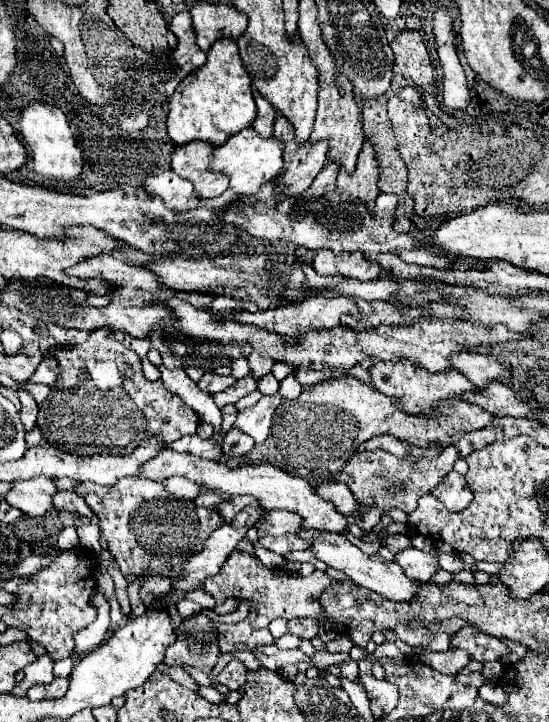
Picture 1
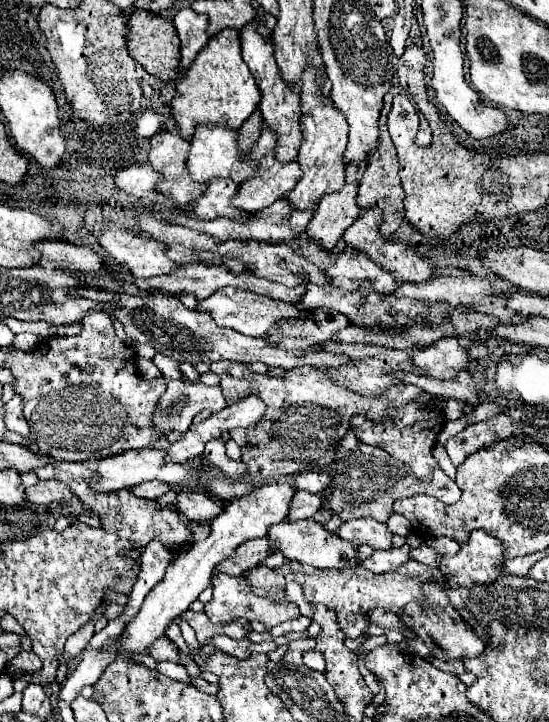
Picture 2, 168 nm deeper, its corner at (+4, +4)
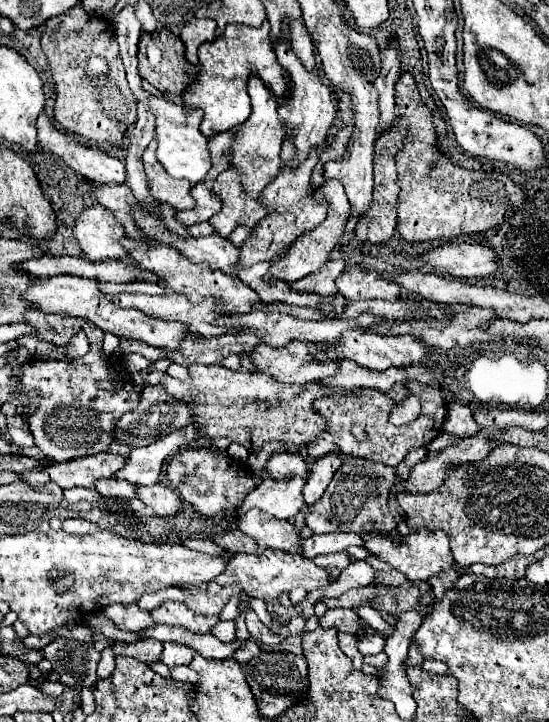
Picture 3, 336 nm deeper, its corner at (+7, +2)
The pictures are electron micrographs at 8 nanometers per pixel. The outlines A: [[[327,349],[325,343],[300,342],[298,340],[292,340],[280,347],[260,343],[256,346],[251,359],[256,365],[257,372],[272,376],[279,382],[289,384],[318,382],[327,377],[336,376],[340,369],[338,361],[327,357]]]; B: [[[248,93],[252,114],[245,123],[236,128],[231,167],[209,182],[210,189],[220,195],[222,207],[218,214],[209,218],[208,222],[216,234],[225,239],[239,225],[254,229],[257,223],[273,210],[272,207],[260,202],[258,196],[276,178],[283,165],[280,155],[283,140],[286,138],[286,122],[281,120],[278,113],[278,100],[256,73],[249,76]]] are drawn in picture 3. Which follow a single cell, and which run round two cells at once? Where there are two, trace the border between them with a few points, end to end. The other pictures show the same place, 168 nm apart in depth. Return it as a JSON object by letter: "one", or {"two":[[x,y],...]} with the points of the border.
{"A":"one","B":{"two":[[231,165],[233,164],[240,171],[241,183],[244,189],[251,196],[257,198]]}}

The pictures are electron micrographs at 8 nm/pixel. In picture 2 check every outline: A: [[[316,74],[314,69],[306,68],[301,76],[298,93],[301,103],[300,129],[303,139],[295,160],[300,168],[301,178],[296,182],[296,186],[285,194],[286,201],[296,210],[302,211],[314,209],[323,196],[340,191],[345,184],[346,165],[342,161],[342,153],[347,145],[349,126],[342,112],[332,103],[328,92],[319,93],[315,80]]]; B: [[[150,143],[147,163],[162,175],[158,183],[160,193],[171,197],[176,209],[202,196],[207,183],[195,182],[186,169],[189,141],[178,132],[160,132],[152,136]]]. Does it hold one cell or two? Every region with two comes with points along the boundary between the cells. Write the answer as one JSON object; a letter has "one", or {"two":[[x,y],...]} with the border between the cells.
{"A":"one","B":"one"}

